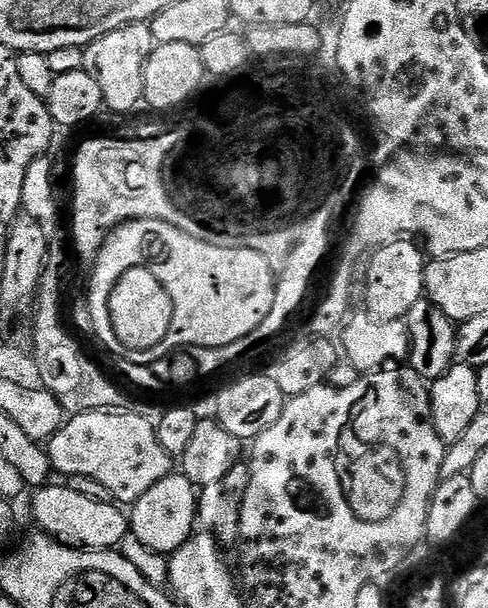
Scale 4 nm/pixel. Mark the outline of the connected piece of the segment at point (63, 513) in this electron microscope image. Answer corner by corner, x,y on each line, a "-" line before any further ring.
64,483
47,484
39,488
34,497
34,521
41,532
46,533
61,545
70,545
74,549
113,550
128,535
128,517
117,509
114,503
96,503
72,491

